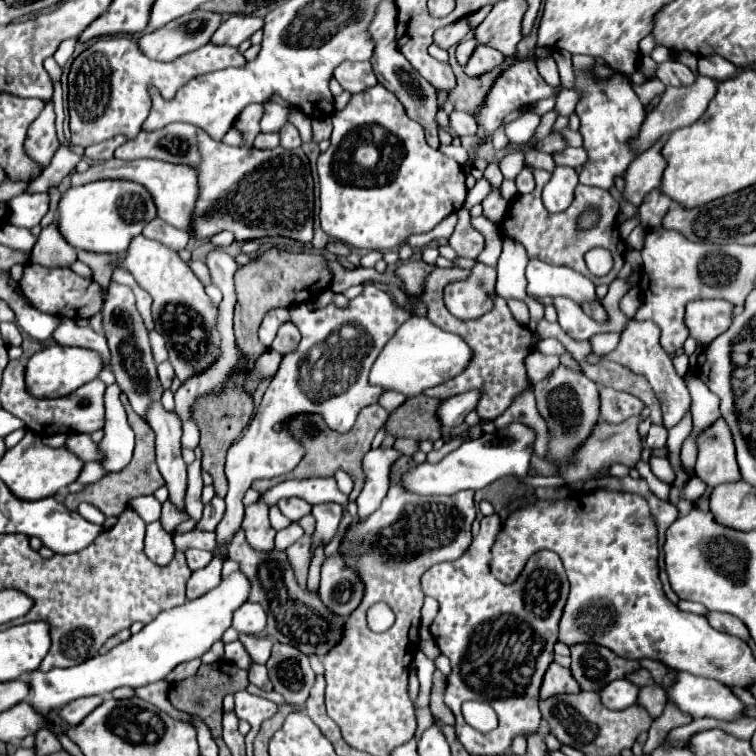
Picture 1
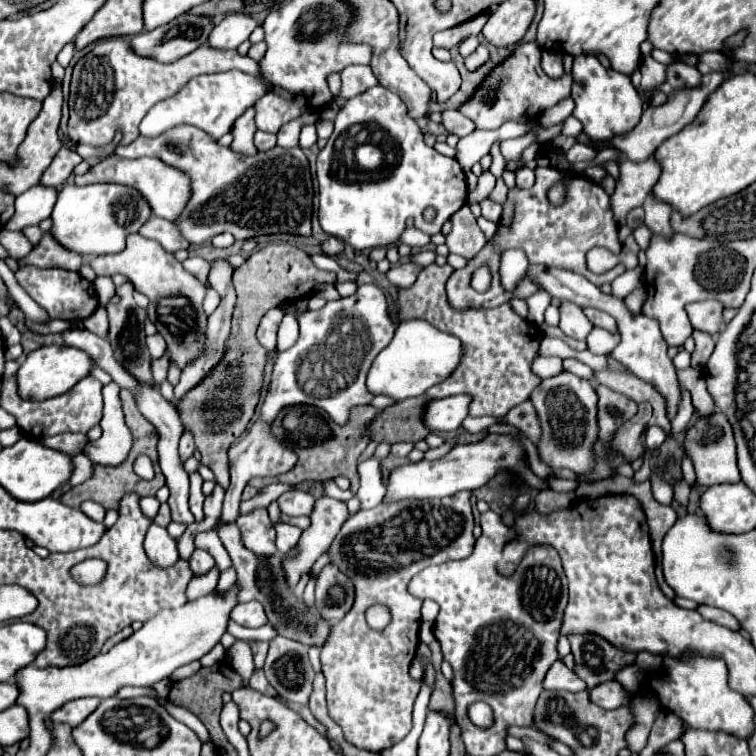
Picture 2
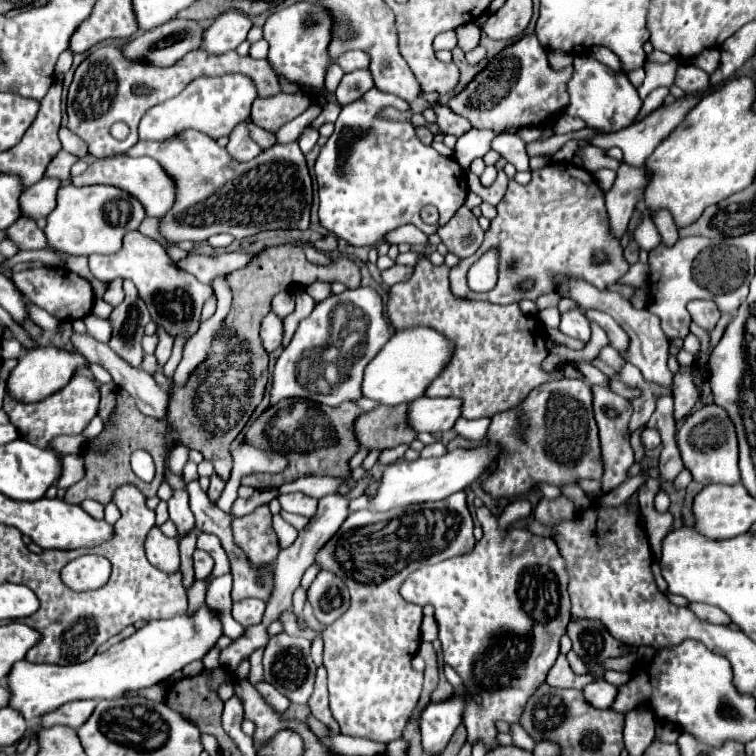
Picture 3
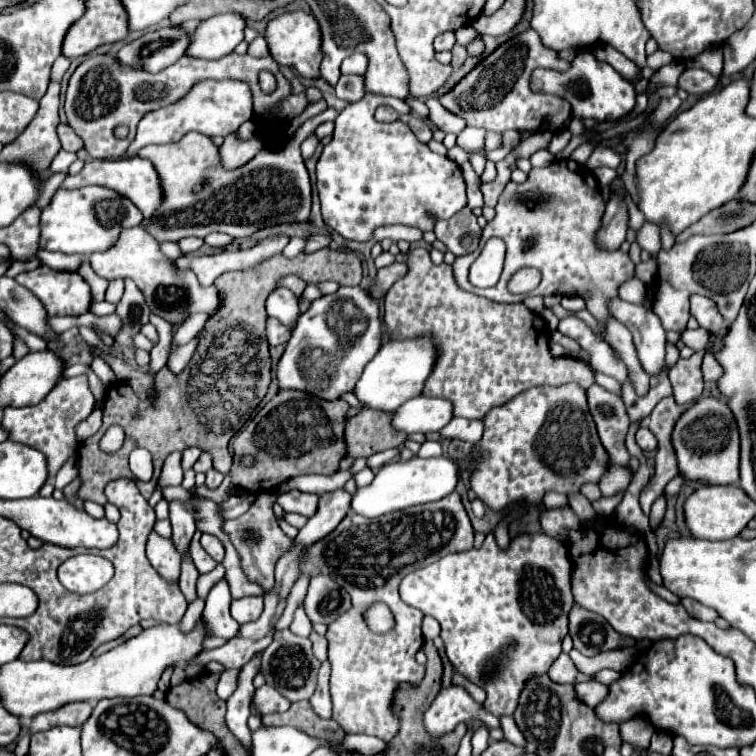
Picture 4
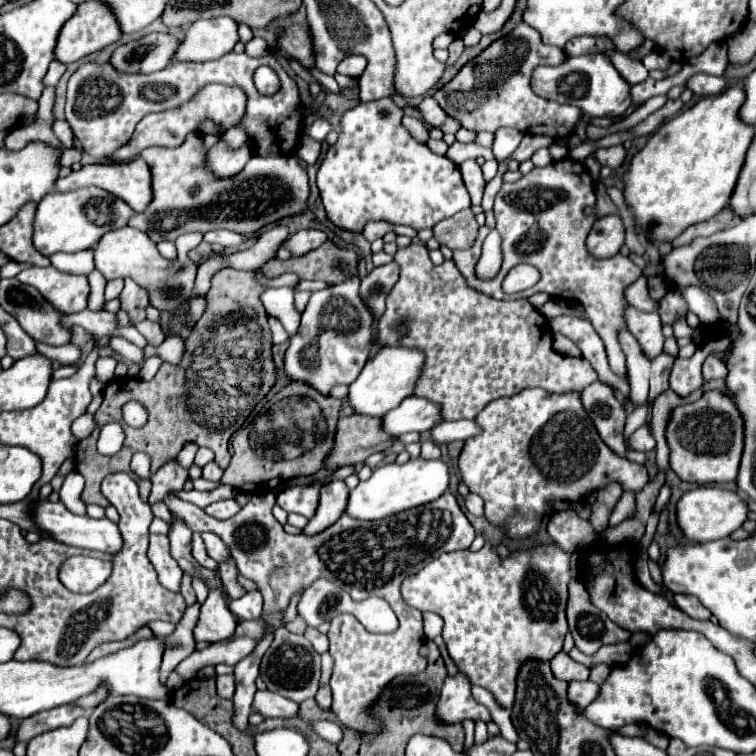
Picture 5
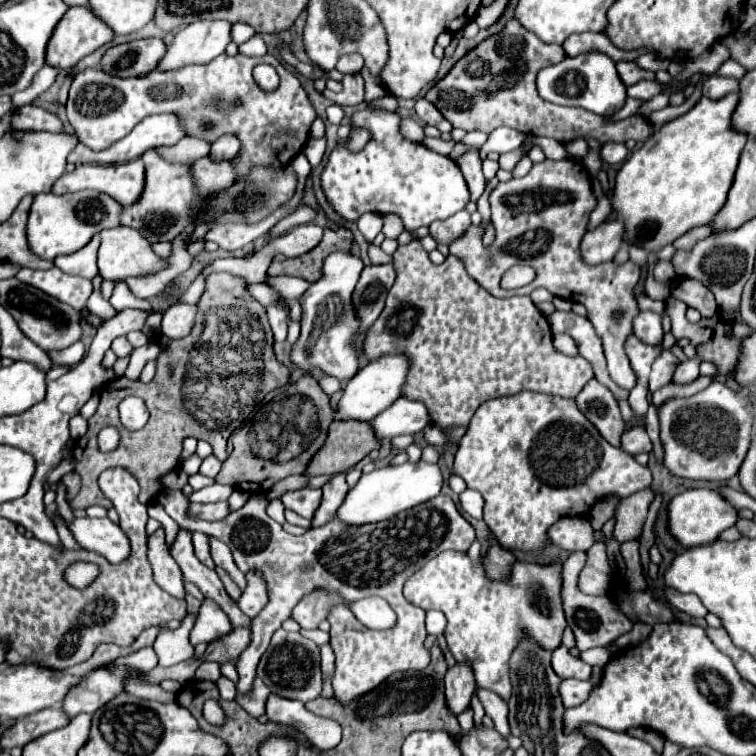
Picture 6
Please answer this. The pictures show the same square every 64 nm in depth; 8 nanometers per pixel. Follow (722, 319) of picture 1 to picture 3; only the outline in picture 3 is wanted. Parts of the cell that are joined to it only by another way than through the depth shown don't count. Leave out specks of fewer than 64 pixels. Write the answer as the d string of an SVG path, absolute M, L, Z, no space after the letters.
M692 300L688 304L688 312L692 316L692 320L704 328L704 330L712 330L716 326L716 322L720 320L720 312L716 308L716 304L712 300Z

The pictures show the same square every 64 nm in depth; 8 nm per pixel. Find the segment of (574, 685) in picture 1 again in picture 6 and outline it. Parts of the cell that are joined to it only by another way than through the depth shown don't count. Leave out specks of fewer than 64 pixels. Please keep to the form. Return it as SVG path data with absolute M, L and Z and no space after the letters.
M560 644L552 652L552 668L560 678L576 678L576 680L588 680L592 672L592 668L580 658L574 658L564 644Z

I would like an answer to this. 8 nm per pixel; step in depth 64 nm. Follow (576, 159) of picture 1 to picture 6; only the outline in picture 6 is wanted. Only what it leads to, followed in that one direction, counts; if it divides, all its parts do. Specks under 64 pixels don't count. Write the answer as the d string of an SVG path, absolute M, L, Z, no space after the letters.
M608 142L602 146L600 150L602 158L608 162L608 164L618 164L618 162L624 162L626 156L628 156L628 148L624 144L614 144L614 142Z

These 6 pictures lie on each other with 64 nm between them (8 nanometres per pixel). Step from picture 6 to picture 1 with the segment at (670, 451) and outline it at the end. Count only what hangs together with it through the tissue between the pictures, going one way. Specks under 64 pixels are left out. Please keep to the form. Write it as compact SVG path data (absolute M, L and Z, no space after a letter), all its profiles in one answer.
M718 418L712 426L698 434L696 448L698 448L696 476L702 482L706 482L708 488L740 480L732 432L724 418Z

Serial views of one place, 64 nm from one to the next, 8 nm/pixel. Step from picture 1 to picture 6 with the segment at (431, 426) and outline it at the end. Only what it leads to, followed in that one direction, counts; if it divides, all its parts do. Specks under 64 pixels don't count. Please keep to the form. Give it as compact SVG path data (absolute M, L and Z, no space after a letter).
M332 422L324 446L312 456L306 476L330 476L350 470L370 450L378 448L368 422Z

